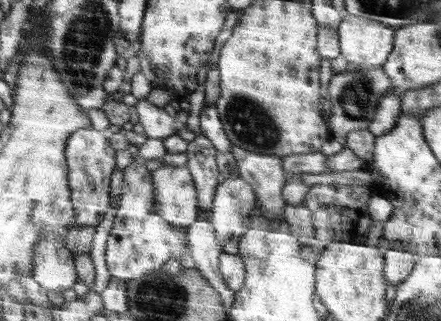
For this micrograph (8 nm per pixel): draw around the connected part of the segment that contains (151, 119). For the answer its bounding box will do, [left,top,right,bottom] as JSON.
[134,99,177,139]

